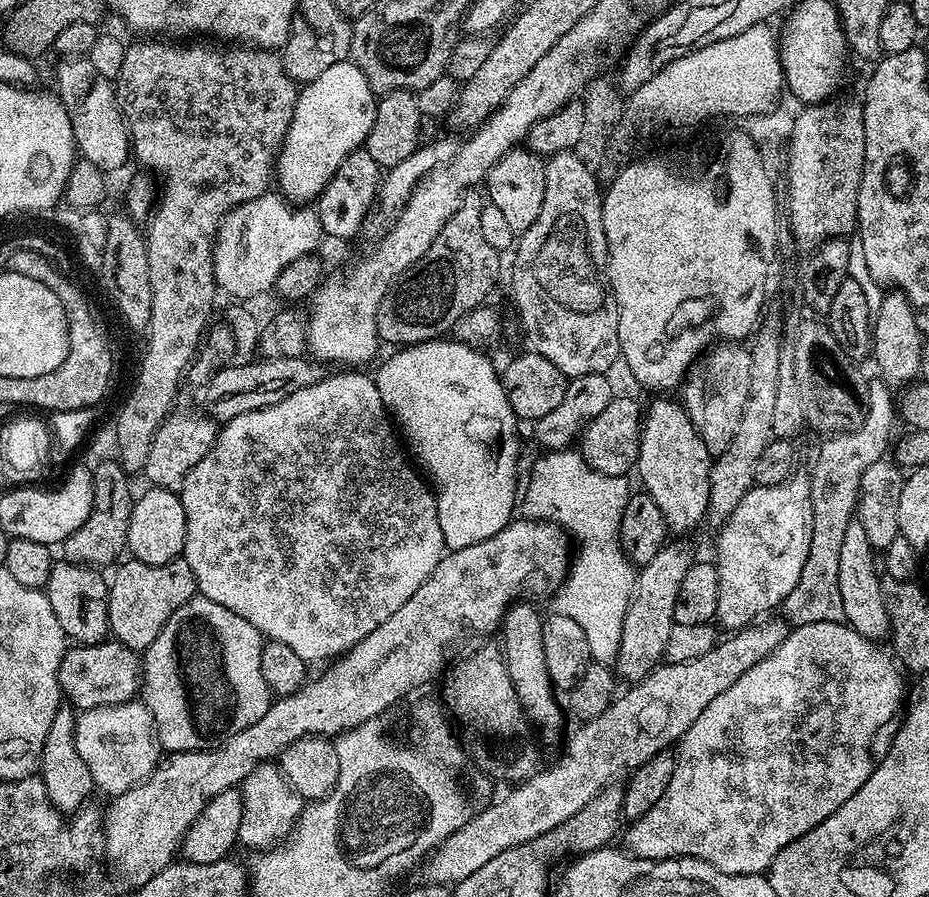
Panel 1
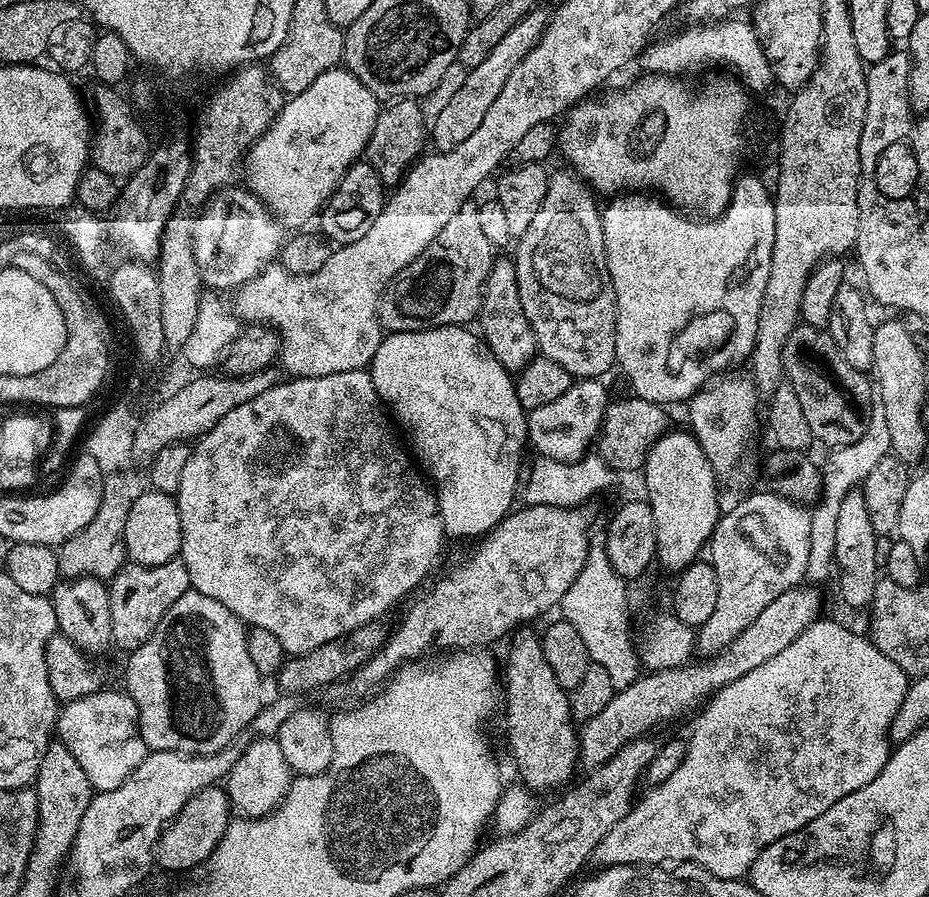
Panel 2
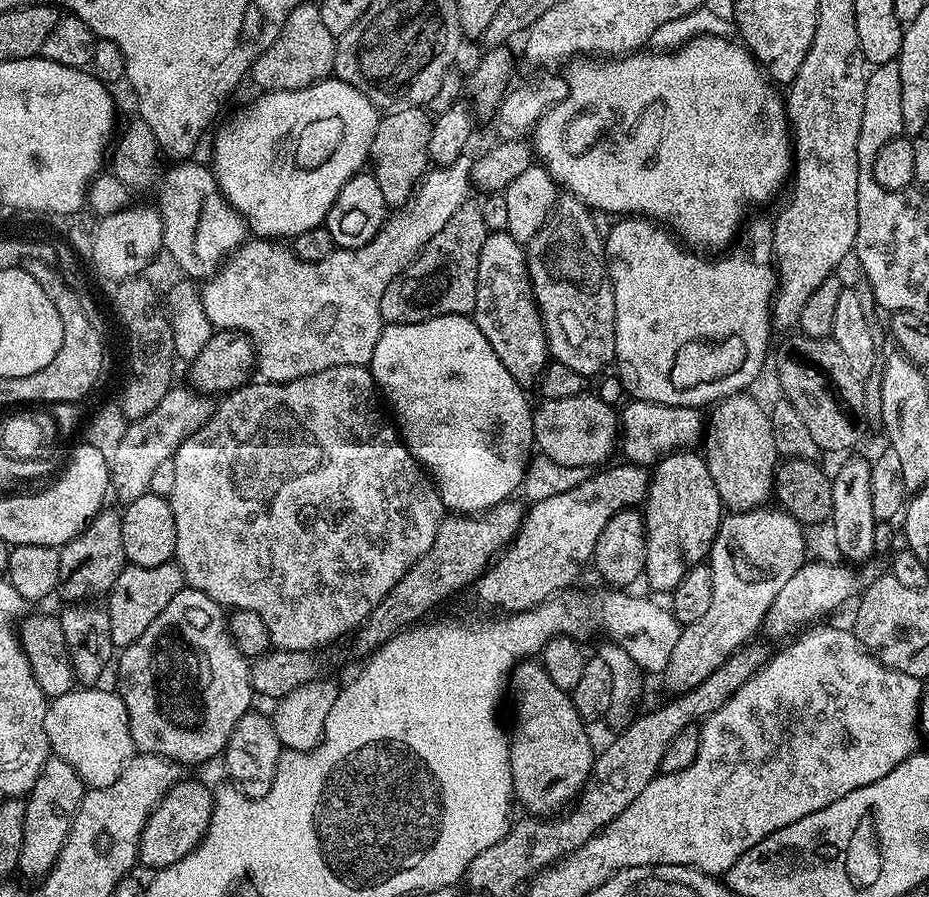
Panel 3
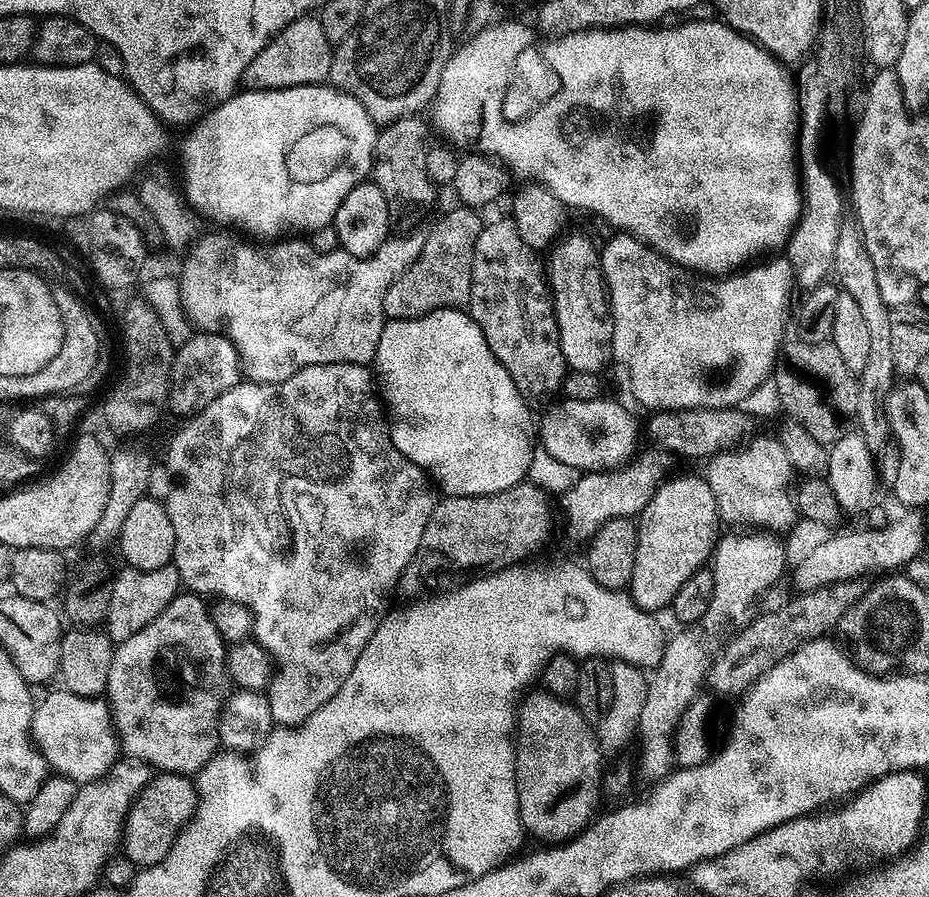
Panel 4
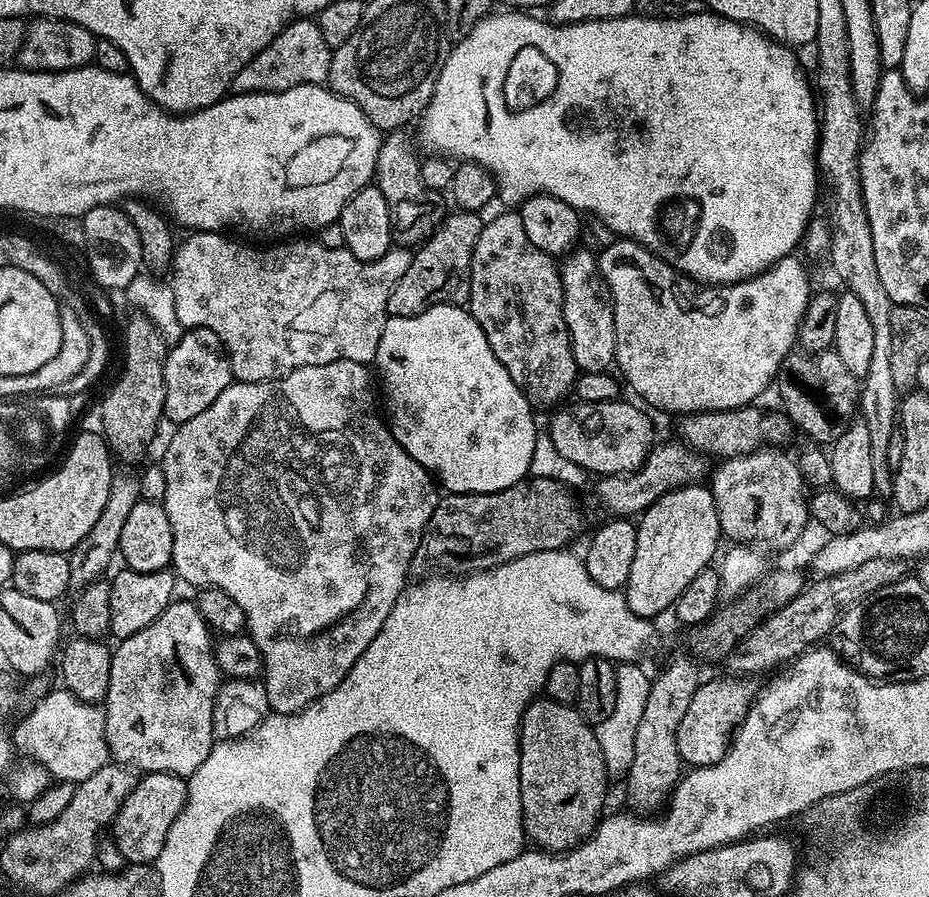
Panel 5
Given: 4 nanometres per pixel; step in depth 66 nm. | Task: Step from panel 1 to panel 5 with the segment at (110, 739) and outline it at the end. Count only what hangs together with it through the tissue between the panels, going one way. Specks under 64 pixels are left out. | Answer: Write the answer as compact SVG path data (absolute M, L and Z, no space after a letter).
M57 690L48 692L28 712L28 717L14 728L14 739L19 751L25 752L29 761L40 764L46 769L52 778L60 782L79 782L90 778L90 774L102 770L102 766L109 763L110 753L106 738L106 722L104 721L104 710L100 704L87 704L74 694Z

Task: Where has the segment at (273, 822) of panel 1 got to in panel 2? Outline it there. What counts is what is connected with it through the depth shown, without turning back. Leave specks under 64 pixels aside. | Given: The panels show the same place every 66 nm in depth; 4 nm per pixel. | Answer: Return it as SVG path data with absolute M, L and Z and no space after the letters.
M262 736L252 738L248 745L243 745L240 757L228 771L226 791L231 807L236 808L241 817L259 820L261 816L270 816L284 800L288 787L292 784L294 773L288 767L282 754L282 746L275 738Z

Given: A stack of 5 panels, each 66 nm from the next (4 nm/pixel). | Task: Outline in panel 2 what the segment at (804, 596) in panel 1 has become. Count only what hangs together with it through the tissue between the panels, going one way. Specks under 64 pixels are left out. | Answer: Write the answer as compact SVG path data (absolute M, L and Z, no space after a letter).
M873 391L872 394L872 417L868 423L868 429L858 438L858 442L850 442L841 448L832 448L829 451L828 461L822 464L823 488L819 499L816 500L811 509L810 518L810 562L808 563L807 579L824 580L828 576L829 570L833 567L833 556L835 554L835 539L837 537L837 517L841 509L842 500L846 498L848 492L853 491L863 481L874 466L883 456L889 455L892 450L890 442L890 430L886 426L886 414L882 414L882 394Z

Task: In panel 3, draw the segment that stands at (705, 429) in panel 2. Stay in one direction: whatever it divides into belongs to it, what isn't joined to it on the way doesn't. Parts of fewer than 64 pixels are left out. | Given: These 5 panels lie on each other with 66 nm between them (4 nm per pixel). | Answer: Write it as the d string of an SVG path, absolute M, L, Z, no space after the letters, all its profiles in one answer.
M742 391L717 400L706 416L706 440L716 444L706 452L710 478L714 478L721 505L732 512L749 512L751 508L767 505L774 496L773 484L778 467L769 413L765 406L763 408L748 395L752 394Z

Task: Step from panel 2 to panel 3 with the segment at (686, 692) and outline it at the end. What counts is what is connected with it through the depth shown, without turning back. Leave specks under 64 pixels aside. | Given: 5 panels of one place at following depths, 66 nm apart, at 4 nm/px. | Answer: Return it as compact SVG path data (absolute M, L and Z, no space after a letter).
M810 560L800 567L798 572L782 585L782 590L778 590L774 602L770 602L770 610L766 610L766 618L762 625L763 635L768 635L772 640L781 639L780 641L791 637L811 622L819 621L816 620L819 616L834 611L843 600L848 600L851 596L859 597L880 574L879 569L872 567L872 564L863 565L858 569L852 569L846 564L841 565Z

